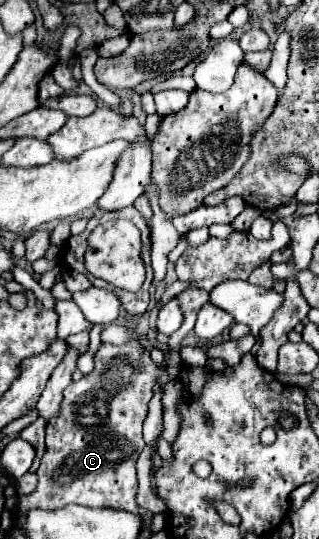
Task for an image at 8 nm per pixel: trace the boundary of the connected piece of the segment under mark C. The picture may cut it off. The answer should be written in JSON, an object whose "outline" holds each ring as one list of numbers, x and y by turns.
{"outline":[[130,340,124,346,102,342,94,356,94,370,66,388,62,414,48,420,46,454,36,472,38,488,24,496,20,506,56,510,80,504,138,512,134,464,144,448,142,422,148,414,156,380,162,380,164,388,178,376,158,372,158,366,138,340]]}

